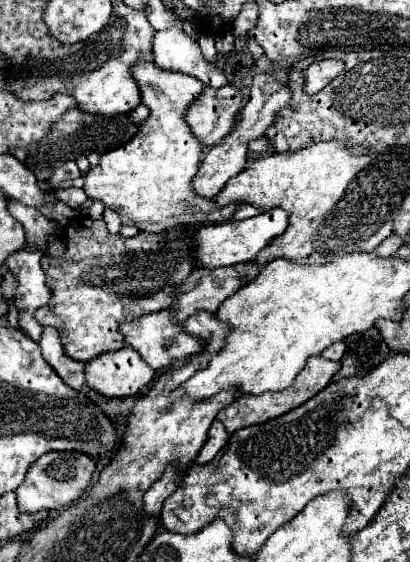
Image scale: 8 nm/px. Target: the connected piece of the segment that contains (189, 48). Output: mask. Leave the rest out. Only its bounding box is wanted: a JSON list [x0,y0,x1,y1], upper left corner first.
[153,27,227,87]

